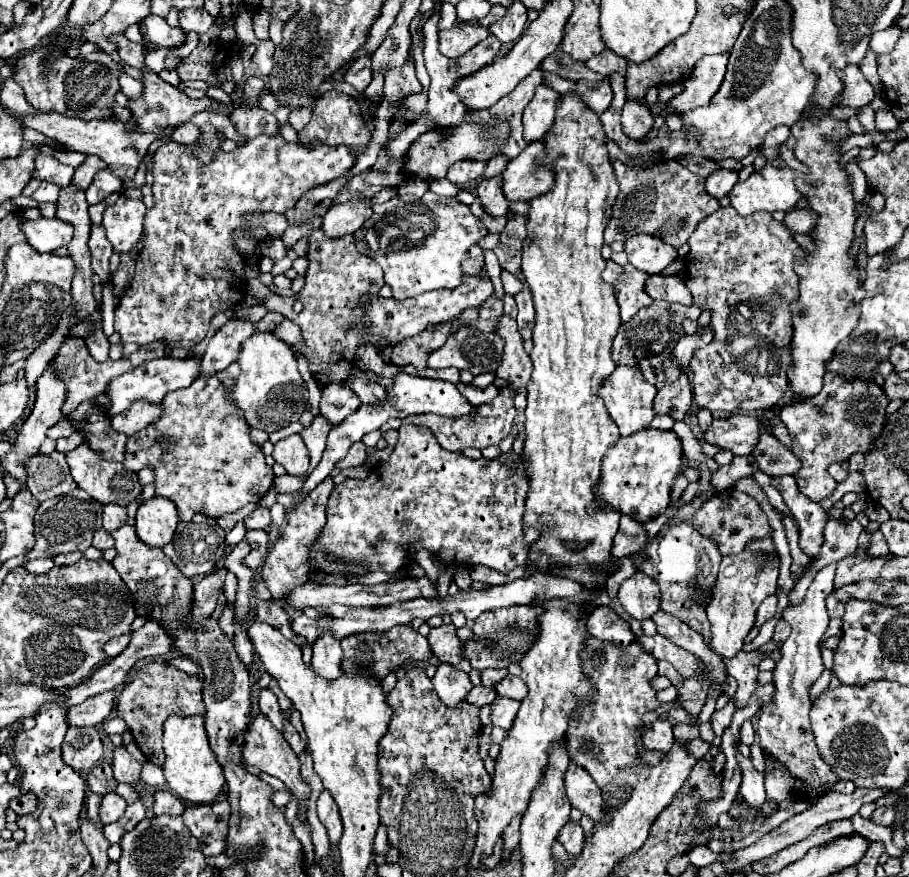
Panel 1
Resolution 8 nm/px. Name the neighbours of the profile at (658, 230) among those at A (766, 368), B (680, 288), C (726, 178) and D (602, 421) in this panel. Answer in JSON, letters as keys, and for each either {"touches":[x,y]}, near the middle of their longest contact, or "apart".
{"A":{"touches":[700,221]},"B":"apart","C":{"touches":[706,191]},"D":{"touches":[613,202]}}

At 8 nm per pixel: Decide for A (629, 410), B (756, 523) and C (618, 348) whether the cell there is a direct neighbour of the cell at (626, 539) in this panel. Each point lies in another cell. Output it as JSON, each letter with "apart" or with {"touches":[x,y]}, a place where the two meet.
{"A":"apart","B":"apart","C":"apart"}

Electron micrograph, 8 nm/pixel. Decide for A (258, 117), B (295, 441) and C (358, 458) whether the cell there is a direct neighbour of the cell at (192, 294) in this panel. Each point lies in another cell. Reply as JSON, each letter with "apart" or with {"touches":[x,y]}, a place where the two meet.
{"A":{"touches":[263,134]},"B":"apart","C":"apart"}

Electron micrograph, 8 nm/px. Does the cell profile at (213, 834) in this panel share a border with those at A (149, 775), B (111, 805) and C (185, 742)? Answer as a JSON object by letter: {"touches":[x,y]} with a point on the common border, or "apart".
{"A":"apart","B":"apart","C":{"touches":[208,802]}}

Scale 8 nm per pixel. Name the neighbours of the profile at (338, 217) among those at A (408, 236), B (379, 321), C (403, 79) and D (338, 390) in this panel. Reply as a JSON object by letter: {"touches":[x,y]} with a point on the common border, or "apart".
{"A":{"touches":[366,219]},"B":{"touches":[334,237]},"C":"apart","D":"apart"}

